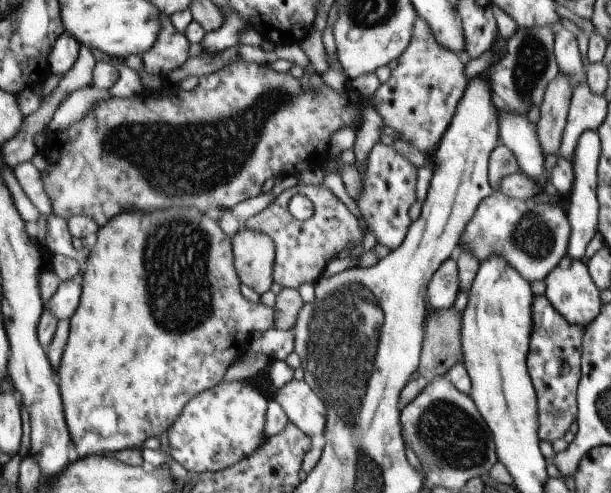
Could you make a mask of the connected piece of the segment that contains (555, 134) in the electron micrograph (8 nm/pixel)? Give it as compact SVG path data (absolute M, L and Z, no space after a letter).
M560 72L544 93L540 119L537 122L537 137L545 157L559 152L572 95L573 88L568 82L567 75Z

